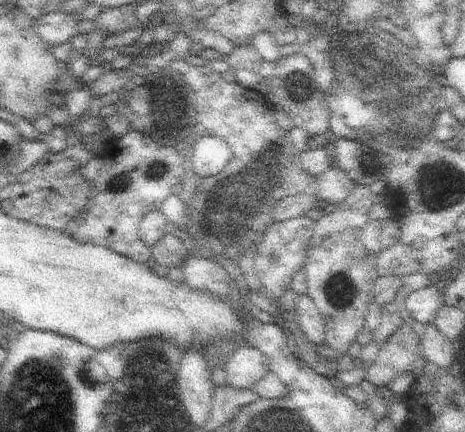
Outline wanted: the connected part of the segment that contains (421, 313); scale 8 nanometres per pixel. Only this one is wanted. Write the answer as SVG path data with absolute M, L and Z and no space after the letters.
M432 282L426 288L408 290L408 296L406 296L406 302L404 302L402 310L406 310L410 314L410 318L420 322L422 326L432 324L432 320L436 318L438 308L444 304L442 294L444 294L444 290L436 282Z

